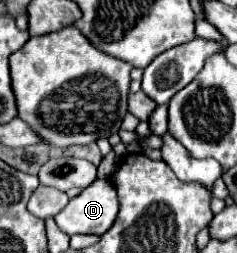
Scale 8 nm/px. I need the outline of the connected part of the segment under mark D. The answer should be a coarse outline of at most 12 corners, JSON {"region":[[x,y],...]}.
{"region":[[94,180],[56,216],[68,236],[104,234],[116,188]]}

